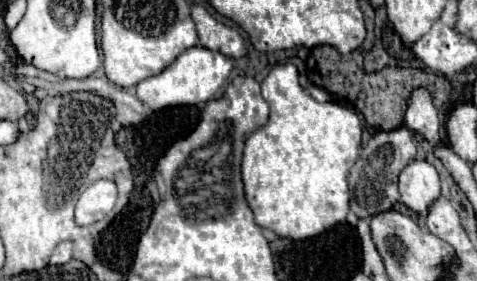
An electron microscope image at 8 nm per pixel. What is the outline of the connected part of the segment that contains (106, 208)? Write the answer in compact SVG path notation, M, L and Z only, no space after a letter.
M98 180L88 186L76 202L76 224L90 226L102 220L116 204L118 190L112 180Z

